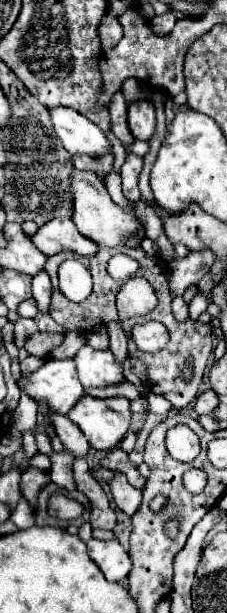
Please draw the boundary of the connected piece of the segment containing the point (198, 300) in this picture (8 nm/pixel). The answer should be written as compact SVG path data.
M198 290L198 292L194 294L192 302L190 302L190 318L192 318L192 320L198 320L198 316L200 316L202 312L206 312L206 306L208 306L208 298Z

